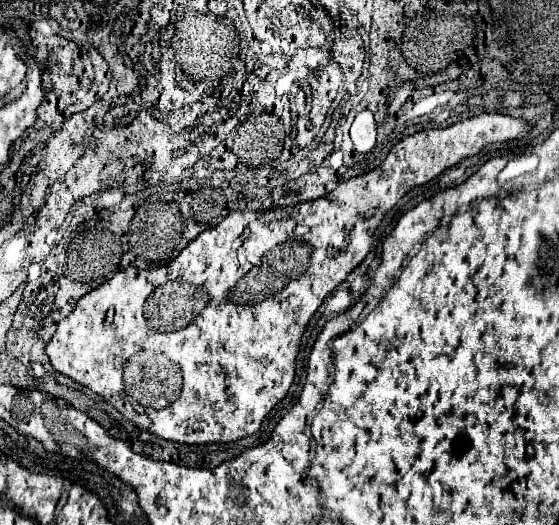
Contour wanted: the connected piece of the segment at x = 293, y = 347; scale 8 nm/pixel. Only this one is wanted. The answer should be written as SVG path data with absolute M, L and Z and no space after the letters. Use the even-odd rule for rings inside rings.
M483 113L445 129L427 129L405 137L377 169L341 183L321 199L267 211L233 211L217 227L207 229L193 239L171 263L155 269L127 267L101 287L83 295L71 315L57 325L55 335L47 343L45 351L49 361L57 373L89 387L127 421L161 439L207 445L255 435L271 409L287 397L287 391L293 385L295 359L307 323L325 297L331 295L371 253L373 233L397 201L413 187L429 183L461 159L477 155L483 147L523 139L529 131L531 125L525 119ZM257 265L261 265L261 275L247 275ZM165 279L185 279L185 283L165 283Z

